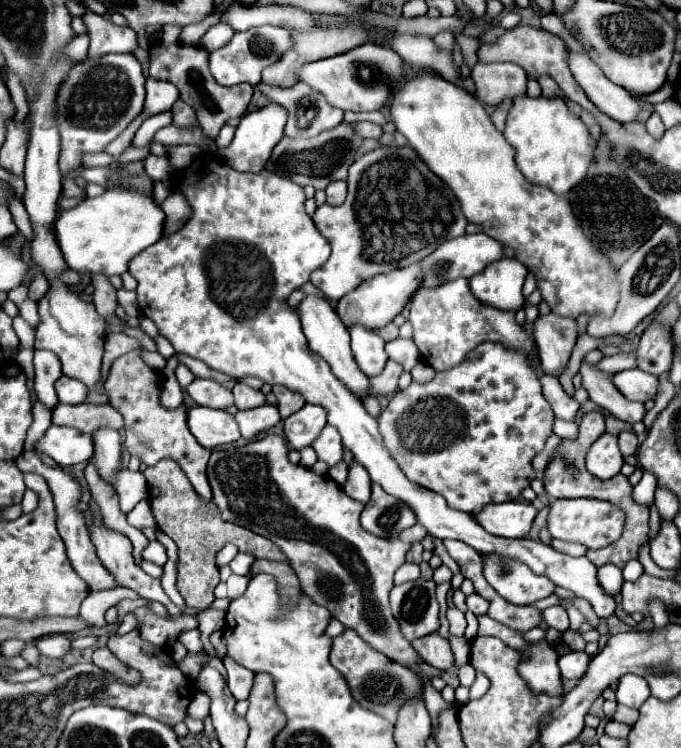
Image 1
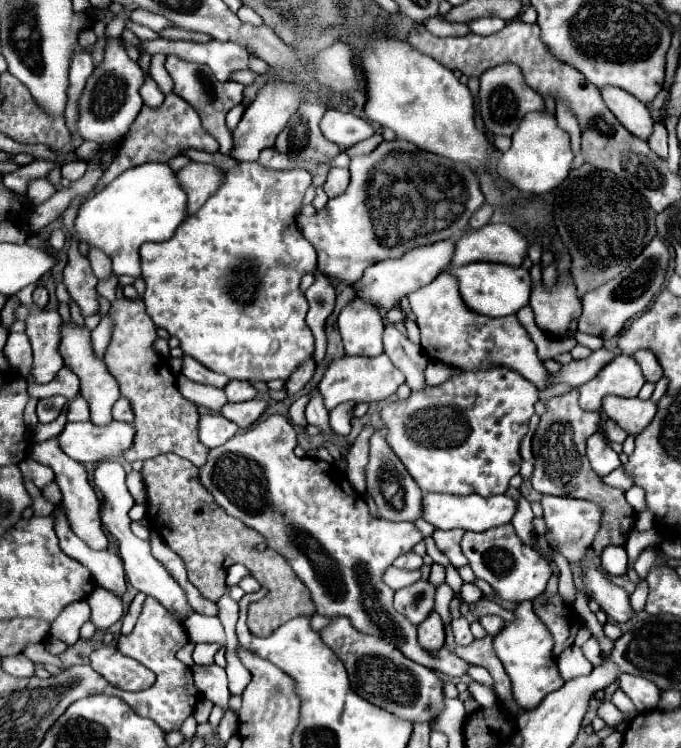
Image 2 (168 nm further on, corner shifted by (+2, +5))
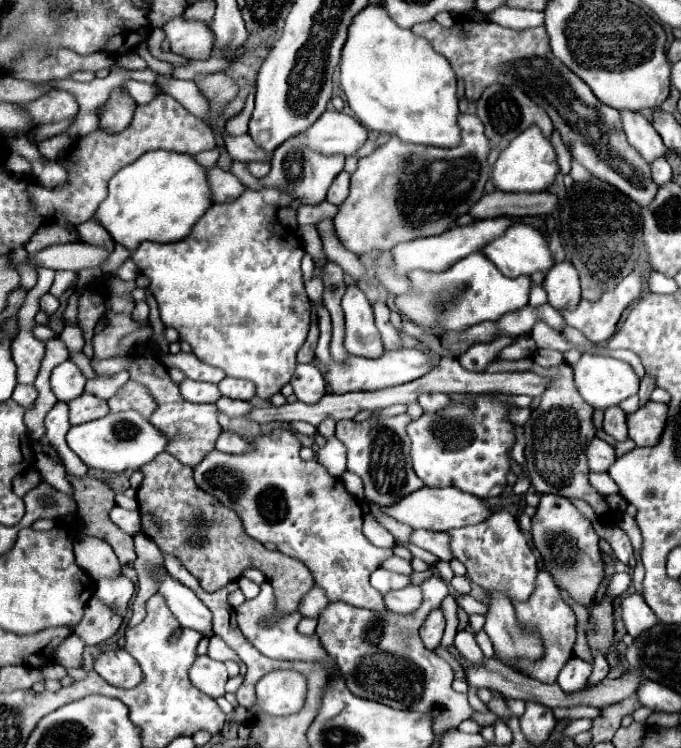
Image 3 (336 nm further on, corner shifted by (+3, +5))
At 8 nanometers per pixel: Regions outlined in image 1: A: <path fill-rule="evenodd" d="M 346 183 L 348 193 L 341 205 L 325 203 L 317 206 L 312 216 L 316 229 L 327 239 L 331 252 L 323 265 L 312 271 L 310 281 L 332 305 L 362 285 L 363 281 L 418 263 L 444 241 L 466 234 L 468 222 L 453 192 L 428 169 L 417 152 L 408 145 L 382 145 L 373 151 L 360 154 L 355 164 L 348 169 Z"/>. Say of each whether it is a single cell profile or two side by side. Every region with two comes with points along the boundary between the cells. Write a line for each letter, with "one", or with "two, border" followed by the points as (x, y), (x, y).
A: one

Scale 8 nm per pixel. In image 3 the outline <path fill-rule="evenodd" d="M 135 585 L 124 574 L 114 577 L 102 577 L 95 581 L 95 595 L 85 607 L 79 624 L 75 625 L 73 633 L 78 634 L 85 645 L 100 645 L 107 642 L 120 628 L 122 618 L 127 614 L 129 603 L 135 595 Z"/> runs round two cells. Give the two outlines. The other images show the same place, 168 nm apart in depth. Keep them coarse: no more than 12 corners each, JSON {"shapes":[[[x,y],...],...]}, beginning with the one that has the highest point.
{"shapes":[[[124,574],[95,581],[95,595],[121,618],[135,585]],[[93,595],[73,633],[85,645],[100,645],[122,621]]]}

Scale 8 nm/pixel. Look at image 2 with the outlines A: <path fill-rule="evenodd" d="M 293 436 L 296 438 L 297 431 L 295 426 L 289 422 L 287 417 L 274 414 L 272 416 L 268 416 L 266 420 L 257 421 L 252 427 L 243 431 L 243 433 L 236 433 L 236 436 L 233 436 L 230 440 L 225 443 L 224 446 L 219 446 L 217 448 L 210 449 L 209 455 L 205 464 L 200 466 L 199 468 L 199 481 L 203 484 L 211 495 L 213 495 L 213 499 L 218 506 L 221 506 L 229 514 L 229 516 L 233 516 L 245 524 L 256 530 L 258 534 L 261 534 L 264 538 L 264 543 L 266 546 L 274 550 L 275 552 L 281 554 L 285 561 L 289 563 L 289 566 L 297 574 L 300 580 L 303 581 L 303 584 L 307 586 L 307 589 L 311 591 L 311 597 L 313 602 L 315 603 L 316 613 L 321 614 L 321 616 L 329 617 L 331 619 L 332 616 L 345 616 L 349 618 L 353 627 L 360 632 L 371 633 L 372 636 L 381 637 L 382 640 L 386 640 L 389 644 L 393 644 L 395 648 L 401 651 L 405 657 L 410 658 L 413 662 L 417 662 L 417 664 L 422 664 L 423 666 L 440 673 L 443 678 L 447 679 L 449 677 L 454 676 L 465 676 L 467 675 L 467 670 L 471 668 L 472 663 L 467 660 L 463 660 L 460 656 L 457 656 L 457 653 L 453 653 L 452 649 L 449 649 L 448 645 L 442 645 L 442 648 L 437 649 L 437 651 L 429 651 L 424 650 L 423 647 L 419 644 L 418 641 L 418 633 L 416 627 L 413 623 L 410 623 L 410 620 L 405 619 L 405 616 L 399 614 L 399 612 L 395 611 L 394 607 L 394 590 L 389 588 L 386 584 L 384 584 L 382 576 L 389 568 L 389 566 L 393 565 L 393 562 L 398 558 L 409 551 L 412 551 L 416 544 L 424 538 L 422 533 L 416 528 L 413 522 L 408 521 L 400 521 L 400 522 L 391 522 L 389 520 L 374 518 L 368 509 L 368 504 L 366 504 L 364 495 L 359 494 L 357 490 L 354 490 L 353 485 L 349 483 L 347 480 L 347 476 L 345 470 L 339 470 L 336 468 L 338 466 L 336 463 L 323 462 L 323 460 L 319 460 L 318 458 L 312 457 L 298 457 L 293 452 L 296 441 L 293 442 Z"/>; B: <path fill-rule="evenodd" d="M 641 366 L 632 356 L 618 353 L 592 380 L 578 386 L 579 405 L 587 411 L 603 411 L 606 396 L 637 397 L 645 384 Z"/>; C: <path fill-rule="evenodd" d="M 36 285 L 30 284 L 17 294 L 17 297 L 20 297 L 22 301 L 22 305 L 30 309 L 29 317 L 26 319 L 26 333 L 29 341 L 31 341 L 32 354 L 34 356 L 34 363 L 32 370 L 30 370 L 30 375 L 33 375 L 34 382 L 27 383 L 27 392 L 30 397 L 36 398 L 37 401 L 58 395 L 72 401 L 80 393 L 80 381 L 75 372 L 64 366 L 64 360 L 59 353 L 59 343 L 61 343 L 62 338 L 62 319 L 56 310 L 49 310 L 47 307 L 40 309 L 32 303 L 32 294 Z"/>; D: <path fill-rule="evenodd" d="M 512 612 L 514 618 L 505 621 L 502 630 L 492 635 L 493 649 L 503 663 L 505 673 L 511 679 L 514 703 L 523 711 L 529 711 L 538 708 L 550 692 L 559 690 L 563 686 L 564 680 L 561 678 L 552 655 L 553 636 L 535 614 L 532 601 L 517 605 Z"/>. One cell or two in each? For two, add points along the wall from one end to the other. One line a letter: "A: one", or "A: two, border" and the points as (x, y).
A: one
B: one
C: two, border (63, 367), (44, 383), (36, 383), (34, 380)
D: one

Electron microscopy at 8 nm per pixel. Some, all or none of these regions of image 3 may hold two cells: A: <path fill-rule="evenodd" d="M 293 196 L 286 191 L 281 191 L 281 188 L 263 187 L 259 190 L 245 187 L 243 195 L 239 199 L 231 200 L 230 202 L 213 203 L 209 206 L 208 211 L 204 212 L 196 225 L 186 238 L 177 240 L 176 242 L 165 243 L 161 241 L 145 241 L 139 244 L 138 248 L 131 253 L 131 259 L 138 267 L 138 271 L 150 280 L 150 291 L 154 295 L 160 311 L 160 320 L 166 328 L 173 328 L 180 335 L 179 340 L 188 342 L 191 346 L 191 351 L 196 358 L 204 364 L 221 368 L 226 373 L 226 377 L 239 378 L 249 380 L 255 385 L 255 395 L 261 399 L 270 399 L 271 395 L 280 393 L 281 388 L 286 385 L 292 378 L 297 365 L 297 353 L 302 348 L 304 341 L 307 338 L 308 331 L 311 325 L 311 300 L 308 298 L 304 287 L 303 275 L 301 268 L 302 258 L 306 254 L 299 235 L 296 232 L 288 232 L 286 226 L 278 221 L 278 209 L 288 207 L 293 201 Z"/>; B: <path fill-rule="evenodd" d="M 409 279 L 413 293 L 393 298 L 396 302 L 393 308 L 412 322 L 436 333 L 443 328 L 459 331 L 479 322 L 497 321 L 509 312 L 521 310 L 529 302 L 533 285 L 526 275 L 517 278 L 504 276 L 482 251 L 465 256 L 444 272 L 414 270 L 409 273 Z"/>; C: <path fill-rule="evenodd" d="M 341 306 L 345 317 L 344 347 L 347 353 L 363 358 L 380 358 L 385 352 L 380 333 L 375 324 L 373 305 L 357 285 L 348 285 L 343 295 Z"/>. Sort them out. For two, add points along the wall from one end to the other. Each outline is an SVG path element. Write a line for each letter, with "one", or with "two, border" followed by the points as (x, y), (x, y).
A: one
B: one
C: one

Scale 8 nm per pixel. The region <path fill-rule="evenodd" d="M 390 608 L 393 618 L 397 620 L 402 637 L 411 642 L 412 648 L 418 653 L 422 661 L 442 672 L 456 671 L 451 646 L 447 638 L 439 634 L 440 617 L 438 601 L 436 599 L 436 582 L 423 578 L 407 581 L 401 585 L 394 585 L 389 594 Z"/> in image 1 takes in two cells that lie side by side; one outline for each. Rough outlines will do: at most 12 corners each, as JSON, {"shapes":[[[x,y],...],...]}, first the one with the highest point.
{"shapes":[[[436,582],[394,585],[393,618],[407,642],[439,632]],[[439,632],[411,645],[427,665],[456,671],[451,646]]]}

